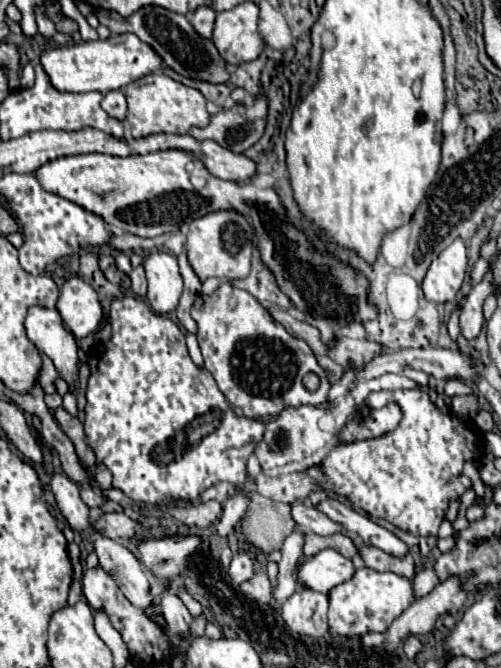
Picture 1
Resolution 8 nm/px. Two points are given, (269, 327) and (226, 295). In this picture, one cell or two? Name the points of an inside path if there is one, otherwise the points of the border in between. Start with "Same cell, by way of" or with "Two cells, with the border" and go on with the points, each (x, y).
Same cell, by way of (263, 322), (226, 312)

